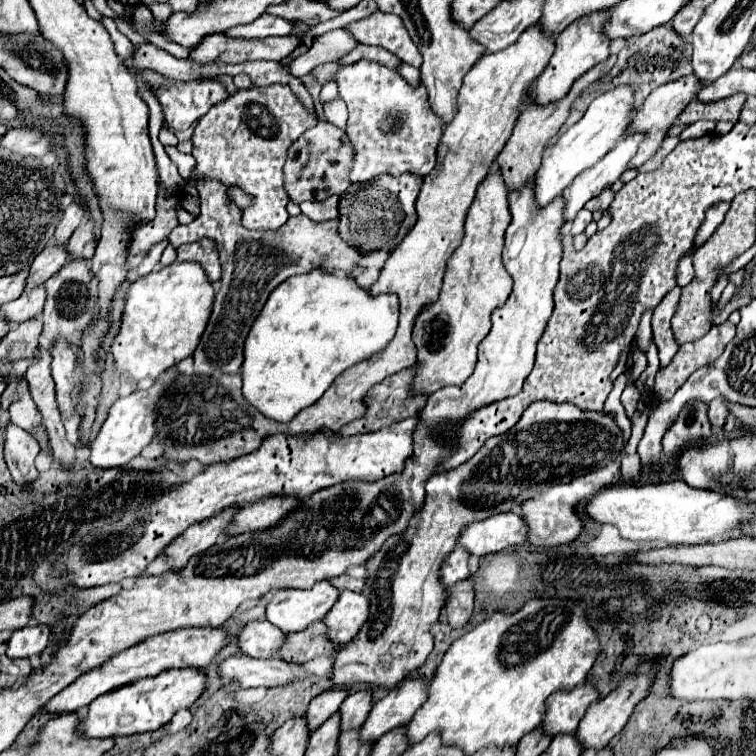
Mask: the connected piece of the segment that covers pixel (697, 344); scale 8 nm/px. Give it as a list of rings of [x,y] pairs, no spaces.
[[[725,321],[721,325],[713,325],[705,337],[681,345],[670,364],[656,374],[654,391],[659,400],[671,399],[691,373],[719,359],[727,343],[735,337],[735,329],[737,327],[733,323]]]

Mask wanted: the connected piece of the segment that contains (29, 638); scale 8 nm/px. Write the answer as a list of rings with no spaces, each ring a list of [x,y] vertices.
[[[33,625],[33,627],[17,629],[13,631],[9,639],[7,655],[11,659],[39,655],[49,645],[49,637],[51,637],[51,629],[47,625]]]

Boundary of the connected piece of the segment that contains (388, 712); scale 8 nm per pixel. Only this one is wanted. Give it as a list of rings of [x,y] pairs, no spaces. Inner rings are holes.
[[[405,679],[397,687],[393,687],[383,699],[379,699],[369,717],[359,729],[359,739],[363,743],[375,743],[381,735],[405,727],[413,713],[425,703],[425,683],[415,679]]]

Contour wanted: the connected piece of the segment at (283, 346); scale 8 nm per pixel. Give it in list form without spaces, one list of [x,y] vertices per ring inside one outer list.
[[[321,267],[317,269],[311,269],[309,273],[301,273],[297,277],[289,277],[289,281],[283,281],[277,289],[273,289],[273,293],[269,295],[265,307],[261,309],[259,317],[255,319],[247,339],[245,339],[245,361],[243,361],[243,367],[241,367],[241,373],[243,373],[243,395],[245,399],[257,407],[265,417],[269,419],[275,419],[275,421],[291,421],[301,409],[313,405],[329,387],[331,383],[349,367],[361,363],[361,361],[367,361],[371,359],[373,355],[381,353],[385,349],[385,345],[389,345],[389,341],[393,339],[395,335],[395,329],[397,329],[397,317],[399,317],[399,299],[395,293],[381,293],[381,295],[371,295],[369,289],[363,289],[357,285],[357,281],[349,275],[335,275],[331,271],[325,271]]]

